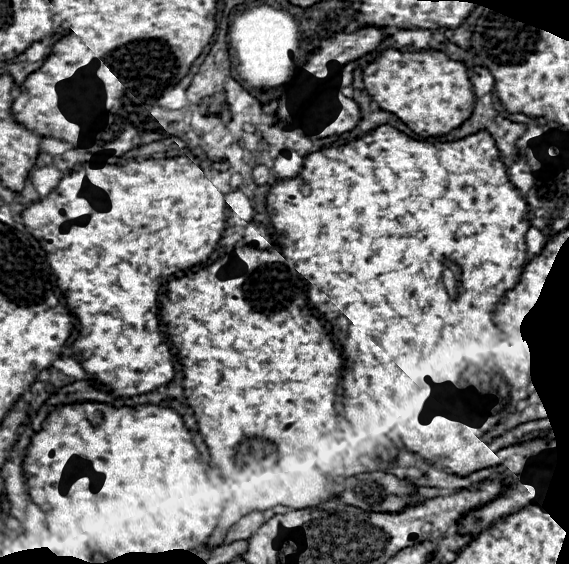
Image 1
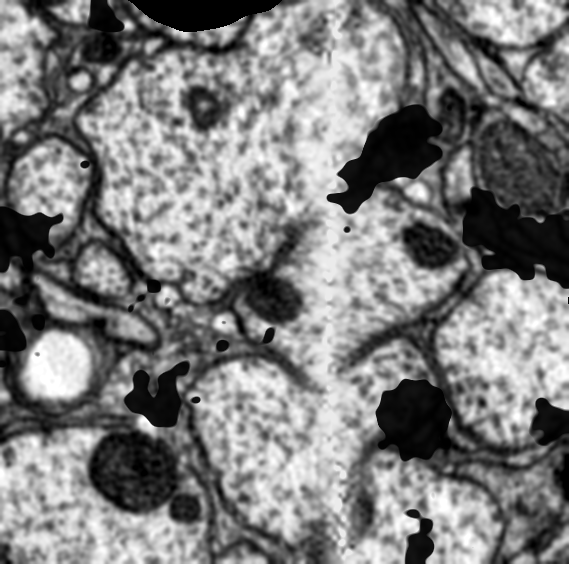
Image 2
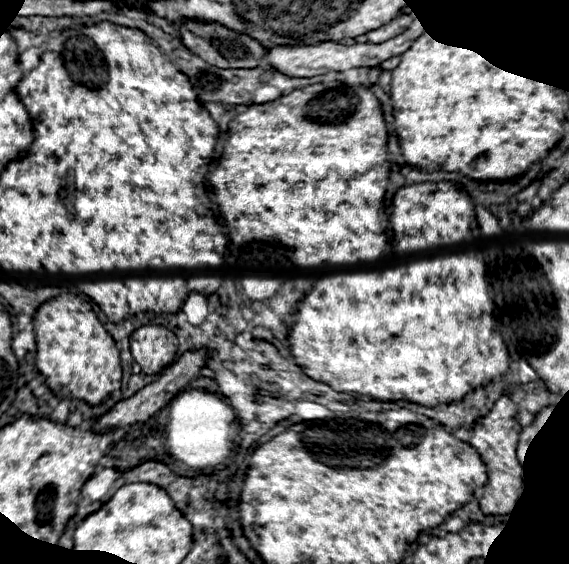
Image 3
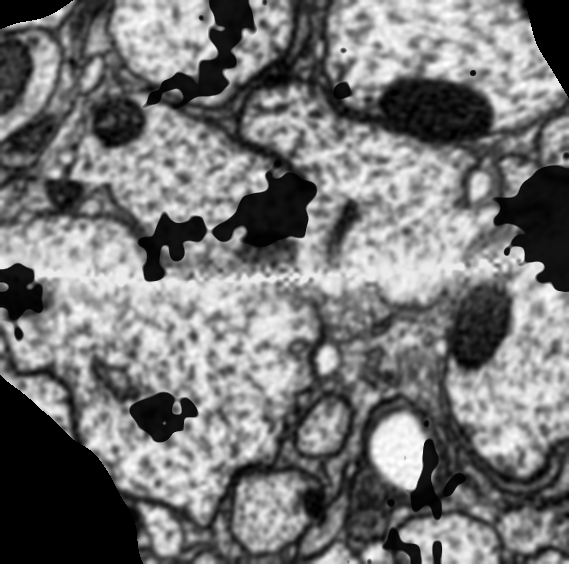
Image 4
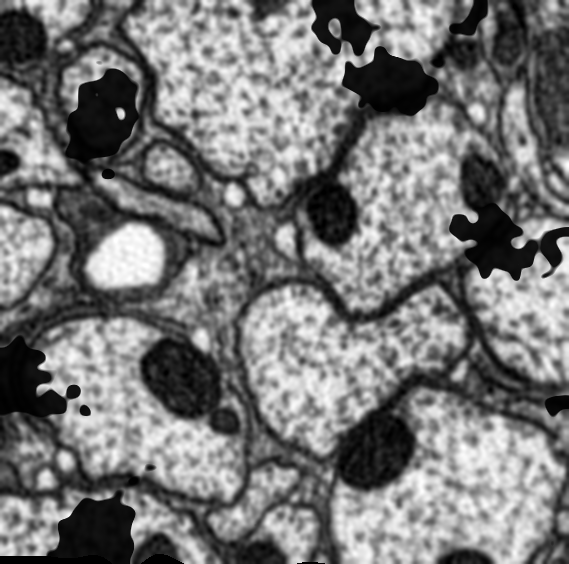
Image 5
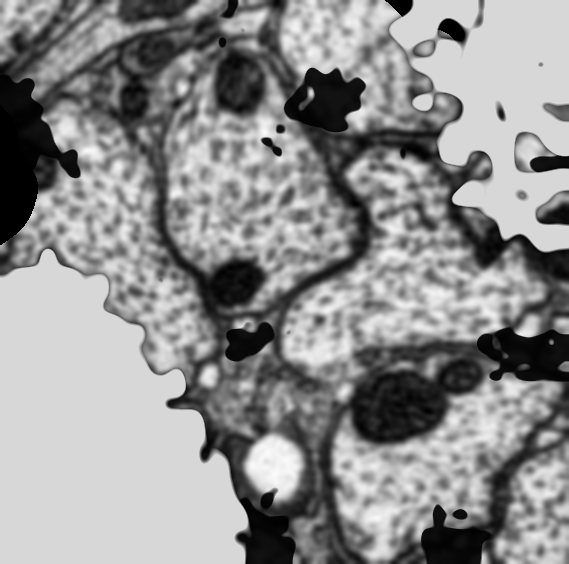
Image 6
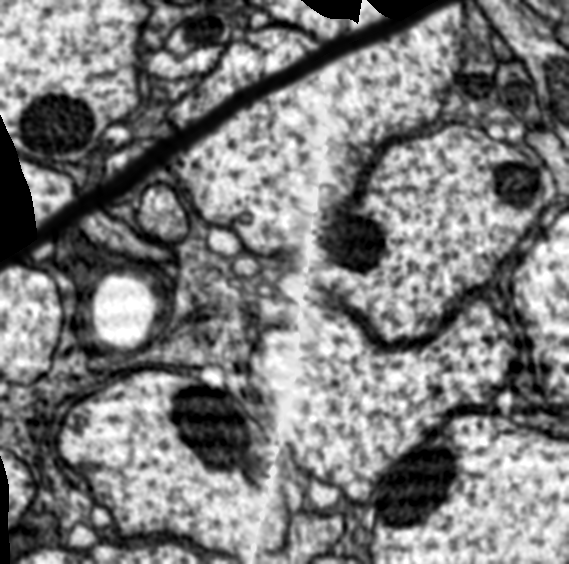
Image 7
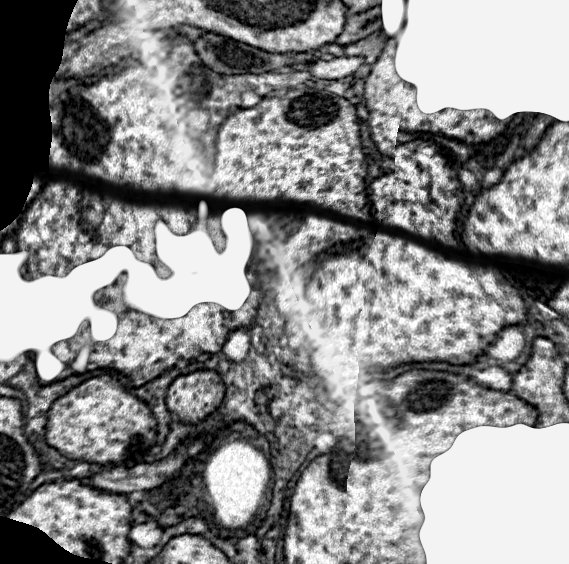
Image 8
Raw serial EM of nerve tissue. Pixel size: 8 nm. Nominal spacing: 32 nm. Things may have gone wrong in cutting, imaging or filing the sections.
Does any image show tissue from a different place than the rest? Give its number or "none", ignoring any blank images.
none

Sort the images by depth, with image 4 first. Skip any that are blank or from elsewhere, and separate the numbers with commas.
4, 8, 6, 7, 1, 3, 5, 2

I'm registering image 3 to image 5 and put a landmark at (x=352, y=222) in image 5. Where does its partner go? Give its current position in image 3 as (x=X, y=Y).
(x=281, y=249)

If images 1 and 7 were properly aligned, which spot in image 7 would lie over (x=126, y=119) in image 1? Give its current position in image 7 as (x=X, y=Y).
(x=243, y=453)

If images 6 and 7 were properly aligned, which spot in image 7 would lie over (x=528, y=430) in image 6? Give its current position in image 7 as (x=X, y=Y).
(x=226, y=549)

